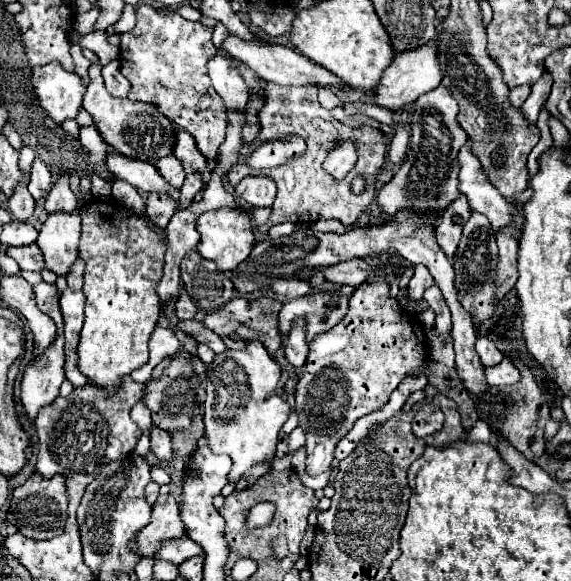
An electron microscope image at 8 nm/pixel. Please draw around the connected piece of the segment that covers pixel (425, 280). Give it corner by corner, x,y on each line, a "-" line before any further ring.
417,265
417,267
415,267
415,275
411,277
409,287
407,287
411,299
421,301
421,299
423,299
423,291
425,291
427,287
431,287
431,285
433,285
433,277
431,277
429,269
425,269
425,265

